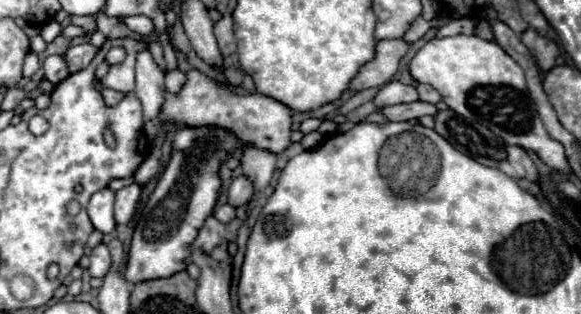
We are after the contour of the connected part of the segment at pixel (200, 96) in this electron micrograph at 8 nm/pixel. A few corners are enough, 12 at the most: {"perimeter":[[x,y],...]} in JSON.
{"perimeter":[[197,69],[161,117],[221,127],[283,153],[291,111],[261,93],[239,97]]}

